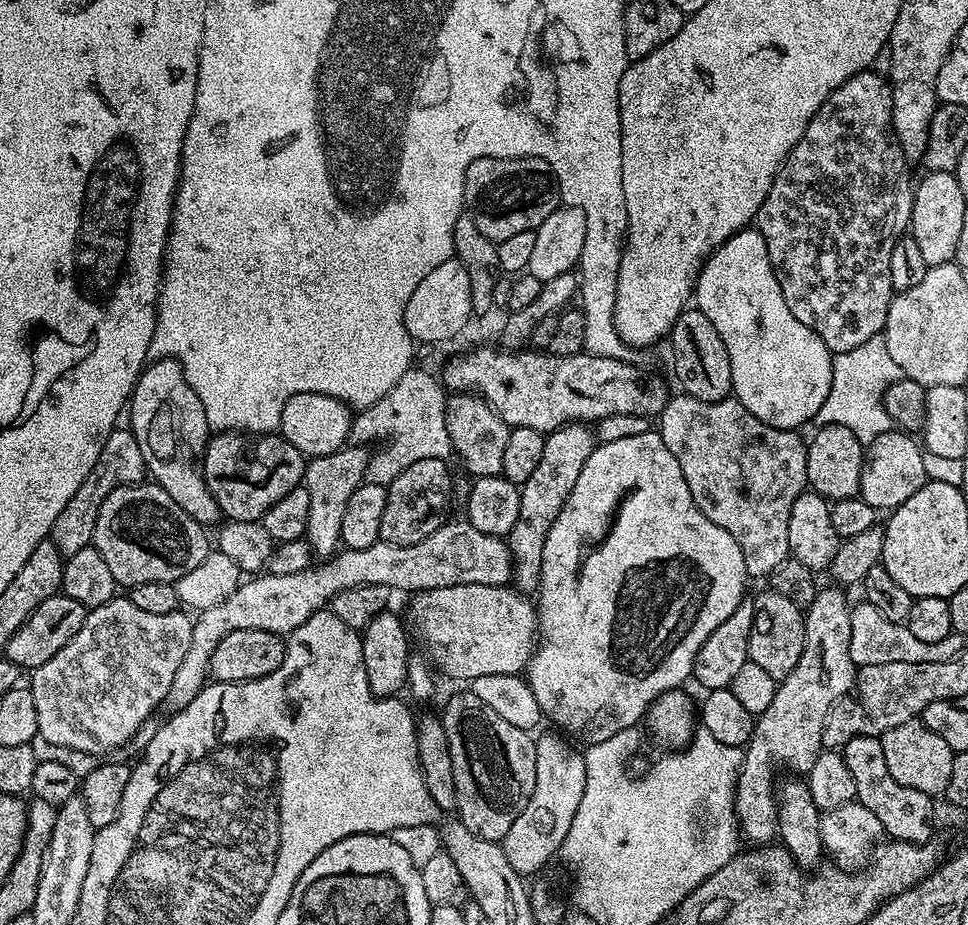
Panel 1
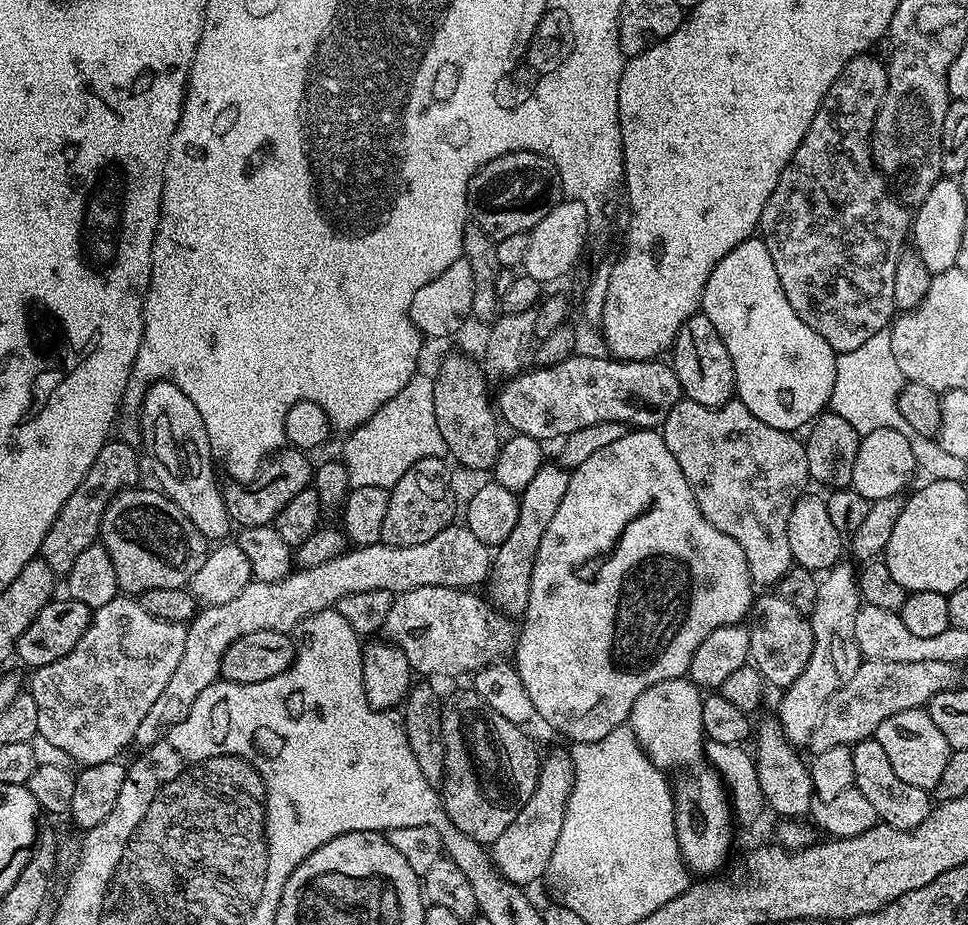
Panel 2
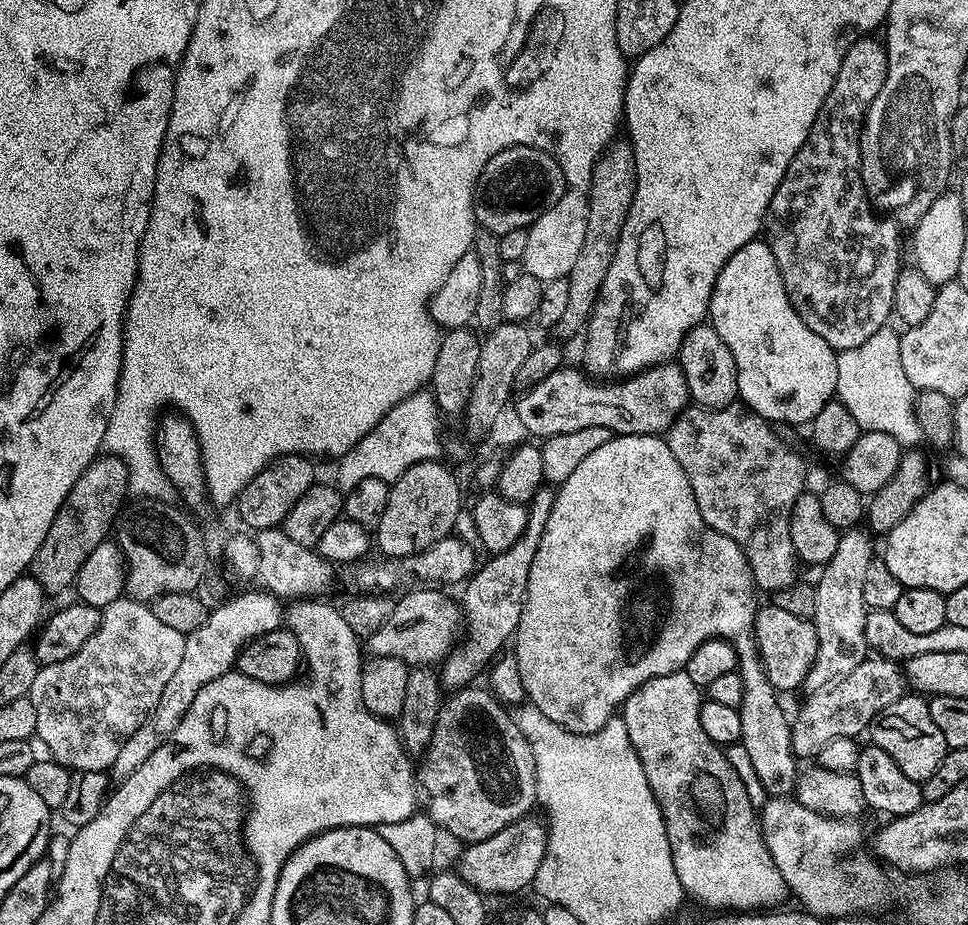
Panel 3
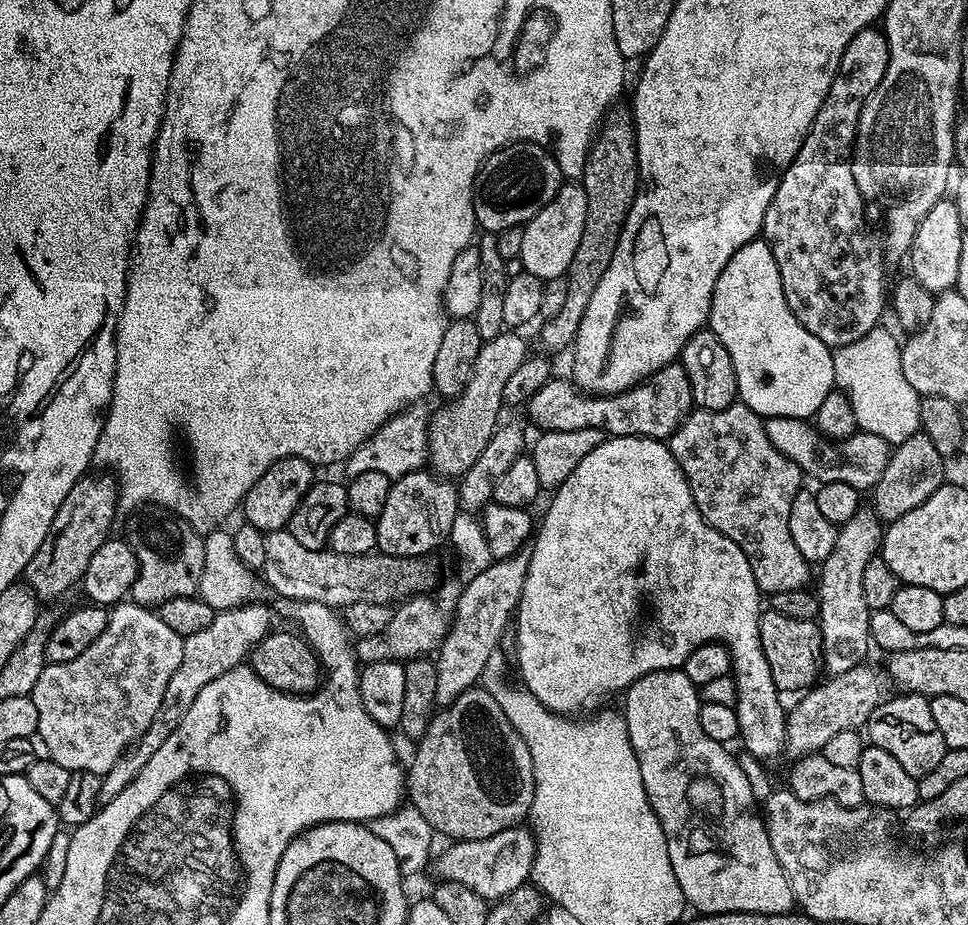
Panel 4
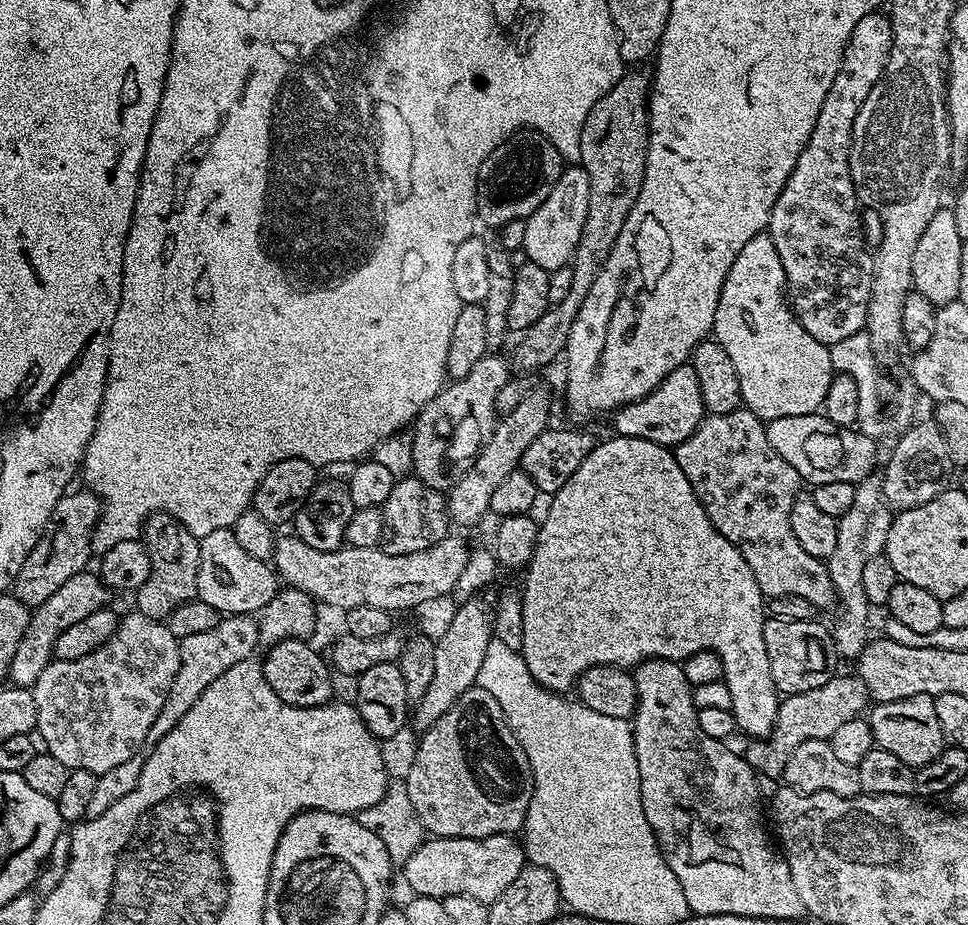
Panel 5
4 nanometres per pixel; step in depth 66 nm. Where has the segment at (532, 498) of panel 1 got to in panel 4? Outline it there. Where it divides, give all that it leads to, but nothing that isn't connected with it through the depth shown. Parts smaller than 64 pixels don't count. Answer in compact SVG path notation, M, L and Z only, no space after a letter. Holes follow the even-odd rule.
M521 550L505 560L493 560L482 574L463 585L460 597L456 600L456 617L451 617L448 632L434 656L438 674L437 705L452 704L468 689L477 687L478 681L490 662L490 654L500 647L504 631L509 631L516 615L516 607L524 595L524 579L528 569L527 551Z

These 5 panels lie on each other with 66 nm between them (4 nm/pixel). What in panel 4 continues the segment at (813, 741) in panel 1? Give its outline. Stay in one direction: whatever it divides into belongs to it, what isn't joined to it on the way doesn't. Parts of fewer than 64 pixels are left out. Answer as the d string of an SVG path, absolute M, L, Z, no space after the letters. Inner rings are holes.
M861 506L858 514L850 518L850 522L839 525L834 542L834 550L830 558L826 558L823 564L819 565L820 588L820 615L818 623L822 634L822 646L824 647L823 671L828 676L841 676L846 670L856 668L859 664L865 663L868 648L870 649L870 609L866 606L866 597L862 595L862 574L866 570L866 562L870 562L873 556L877 555L882 544L882 521L871 507Z

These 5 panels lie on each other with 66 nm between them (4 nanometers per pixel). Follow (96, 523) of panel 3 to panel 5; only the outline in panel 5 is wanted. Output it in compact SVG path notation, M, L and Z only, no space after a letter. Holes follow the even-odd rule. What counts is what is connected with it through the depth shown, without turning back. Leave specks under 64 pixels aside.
M69 491L54 506L54 514L46 522L34 550L22 562L22 570L18 570L14 585L14 594L29 609L37 608L54 590L59 590L74 574L85 571L89 567L88 555L94 552L94 525L99 521L102 505L91 491Z

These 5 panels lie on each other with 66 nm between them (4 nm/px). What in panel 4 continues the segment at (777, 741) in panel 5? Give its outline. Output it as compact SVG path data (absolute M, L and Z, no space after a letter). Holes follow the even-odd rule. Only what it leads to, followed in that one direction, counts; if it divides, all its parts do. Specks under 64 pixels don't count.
M867 663L859 664L856 668L846 670L846 674L841 676L828 676L823 682L817 683L815 686L807 689L799 697L800 700L796 704L796 709L787 713L786 719L786 738L784 746L787 755L792 755L792 758L801 756L810 756L819 753L826 746L826 742L830 742L830 738L834 738L834 734L838 734L842 730L850 730L851 732L863 729L868 723L870 714L874 714L874 710L879 704L883 704L886 699L884 693L884 684L886 685L885 677L876 668L868 668Z

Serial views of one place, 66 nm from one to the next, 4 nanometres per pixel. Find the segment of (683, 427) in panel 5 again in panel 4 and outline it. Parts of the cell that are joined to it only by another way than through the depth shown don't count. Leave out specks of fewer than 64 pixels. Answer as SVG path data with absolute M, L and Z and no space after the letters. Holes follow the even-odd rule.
M673 362L662 366L649 376L646 380L641 380L632 388L627 388L625 392L619 392L613 396L593 396L577 388L571 379L559 380L553 378L528 399L526 411L528 416L537 424L537 429L545 432L561 432L562 430L582 430L583 428L593 428L602 430L608 436L645 436L651 440L667 441L669 436L678 430L678 426L693 411L692 391L690 390L690 378L686 378L686 370L683 364Z

